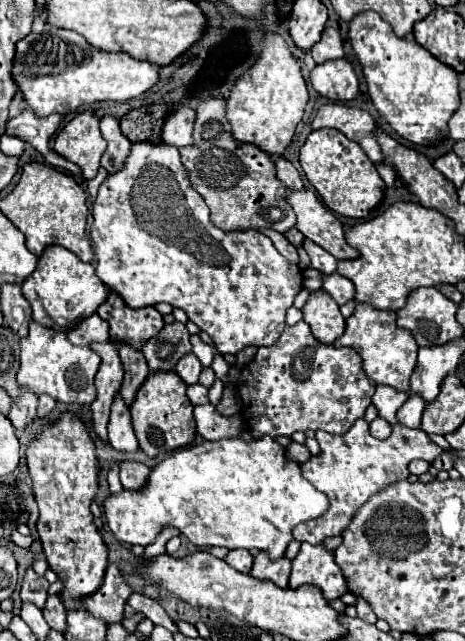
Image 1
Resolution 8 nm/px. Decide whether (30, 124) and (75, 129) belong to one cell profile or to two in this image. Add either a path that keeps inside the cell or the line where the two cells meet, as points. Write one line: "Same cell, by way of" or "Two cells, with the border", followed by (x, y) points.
Two cells, with the border (62, 125), (53, 138), (52, 149), (57, 155), (63, 156), (66, 160), (77, 164), (82, 170), (82, 176)

